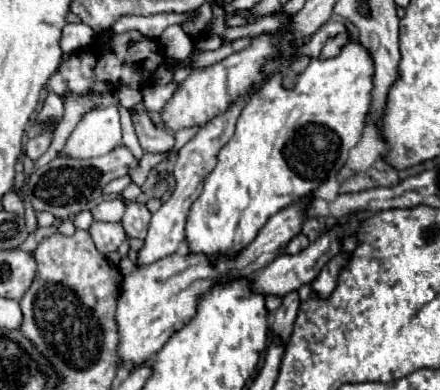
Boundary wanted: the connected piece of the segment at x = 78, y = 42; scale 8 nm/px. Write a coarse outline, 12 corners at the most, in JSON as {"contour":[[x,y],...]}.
{"contour":[[83,23],[63,27],[61,51],[75,53],[93,43],[93,29]]}

